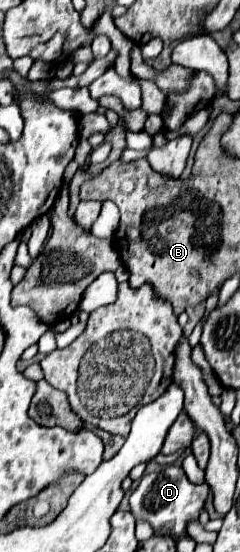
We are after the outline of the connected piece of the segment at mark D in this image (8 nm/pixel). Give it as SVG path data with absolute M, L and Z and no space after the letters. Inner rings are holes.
M166 466L160 472L144 474L136 490L130 494L130 508L134 518L146 520L154 526L156 534L176 534L184 536L186 534L186 522L192 518L198 518L200 510L204 508L206 496L210 488L208 484L190 484L186 478L184 470L180 466Z

